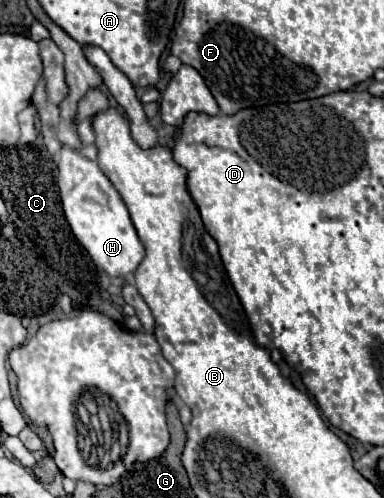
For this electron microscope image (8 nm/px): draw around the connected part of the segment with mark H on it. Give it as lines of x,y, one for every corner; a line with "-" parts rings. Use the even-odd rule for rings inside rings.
62,146
58,160
58,188
62,198
64,216
76,236
76,240
86,248
92,262
110,276
132,274
144,258
144,246
132,226
130,214
96,162
90,162
82,154
68,146

